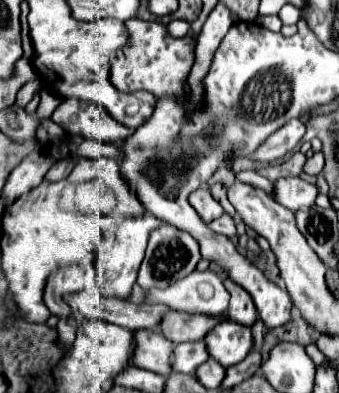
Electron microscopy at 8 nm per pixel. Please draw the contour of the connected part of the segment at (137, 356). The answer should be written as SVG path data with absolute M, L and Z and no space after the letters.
M137 329L133 331L133 341L135 341L135 349L129 359L131 365L147 369L147 371L155 371L165 377L171 373L173 345L167 343L167 339L159 335L159 331Z

